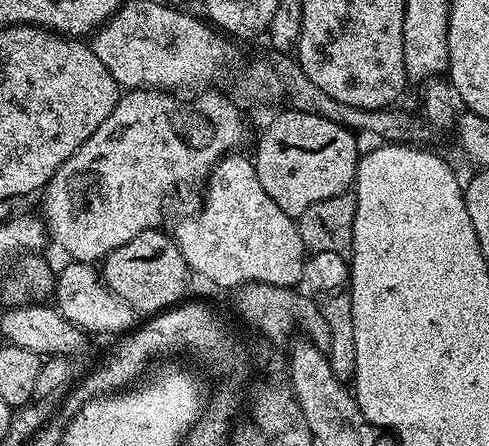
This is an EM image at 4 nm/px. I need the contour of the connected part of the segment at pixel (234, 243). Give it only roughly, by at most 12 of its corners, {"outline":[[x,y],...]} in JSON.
{"outline":[[234,151],[175,240],[198,278],[300,286],[307,250]]}

